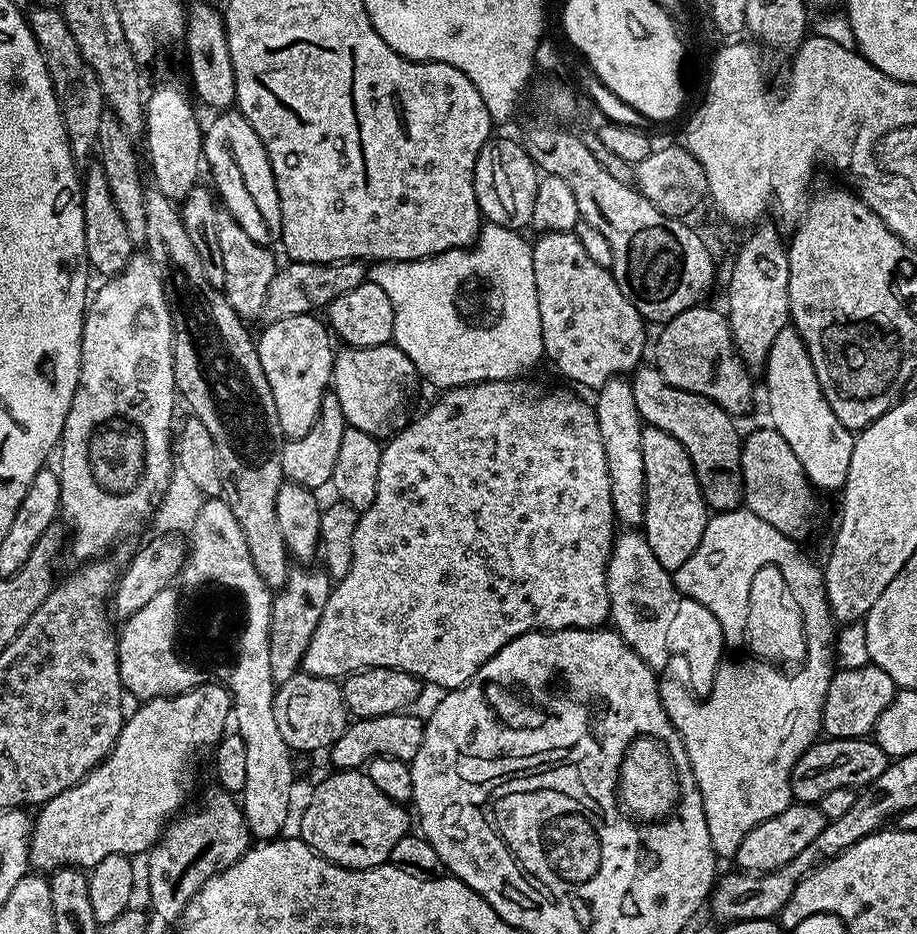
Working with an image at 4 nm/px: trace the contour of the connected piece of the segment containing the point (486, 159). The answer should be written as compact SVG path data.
M490 138L486 146L482 146L474 166L474 194L478 198L480 215L489 224L524 230L532 222L535 194L541 177L536 163L530 159L519 139L496 139Z

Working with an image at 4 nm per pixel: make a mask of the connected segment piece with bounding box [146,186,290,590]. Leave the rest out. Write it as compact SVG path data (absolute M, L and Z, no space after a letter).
M154 186L146 191L146 254L156 264L170 310L172 361L179 399L183 403L185 400L188 403L187 411L206 425L210 439L218 450L218 470L224 487L222 499L230 506L234 518L238 518L238 526L242 526L246 546L250 548L250 558L254 560L254 570L258 570L269 588L279 590L288 581L290 571L288 547L284 545L282 530L278 530L276 521L278 490L285 483L280 453L285 435L278 418L278 406L274 406L270 382L258 358L256 340L244 329L247 328L245 321L230 306L223 291L206 282L198 250L194 250L194 242L190 242L186 226L182 226L179 207Z

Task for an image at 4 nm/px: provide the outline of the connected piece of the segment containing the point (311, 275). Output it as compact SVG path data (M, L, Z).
M344 260L340 264L298 264L285 263L274 274L274 282L268 287L268 301L264 303L262 313L265 321L281 320L282 318L294 318L316 314L327 309L342 294L350 294L359 284L365 283L366 268L361 261Z

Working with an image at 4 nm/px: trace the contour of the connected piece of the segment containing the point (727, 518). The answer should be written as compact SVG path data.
M741 506L733 512L717 512L711 517L702 534L702 542L674 574L676 591L681 597L700 602L710 610L722 626L725 645L743 645L747 624L747 607L750 606L750 582L762 566L773 564L781 568L782 576L790 585L792 597L796 599L804 623L807 652L802 663L795 670L796 676L783 676L775 663L736 660L733 664L724 662L717 670L712 693L699 700L683 679L659 681L660 701L678 730L696 779L698 790L702 794L702 806L706 814L706 830L710 830L710 842L717 857L735 857L742 838L754 830L766 818L782 814L794 803L792 798L792 767L798 762L800 753L817 743L822 732L820 719L826 702L826 690L830 690L833 672L836 667L836 636L838 625L832 619L830 602L826 598L824 570L819 563L807 560L791 536L784 536L770 522L762 522L758 514Z

